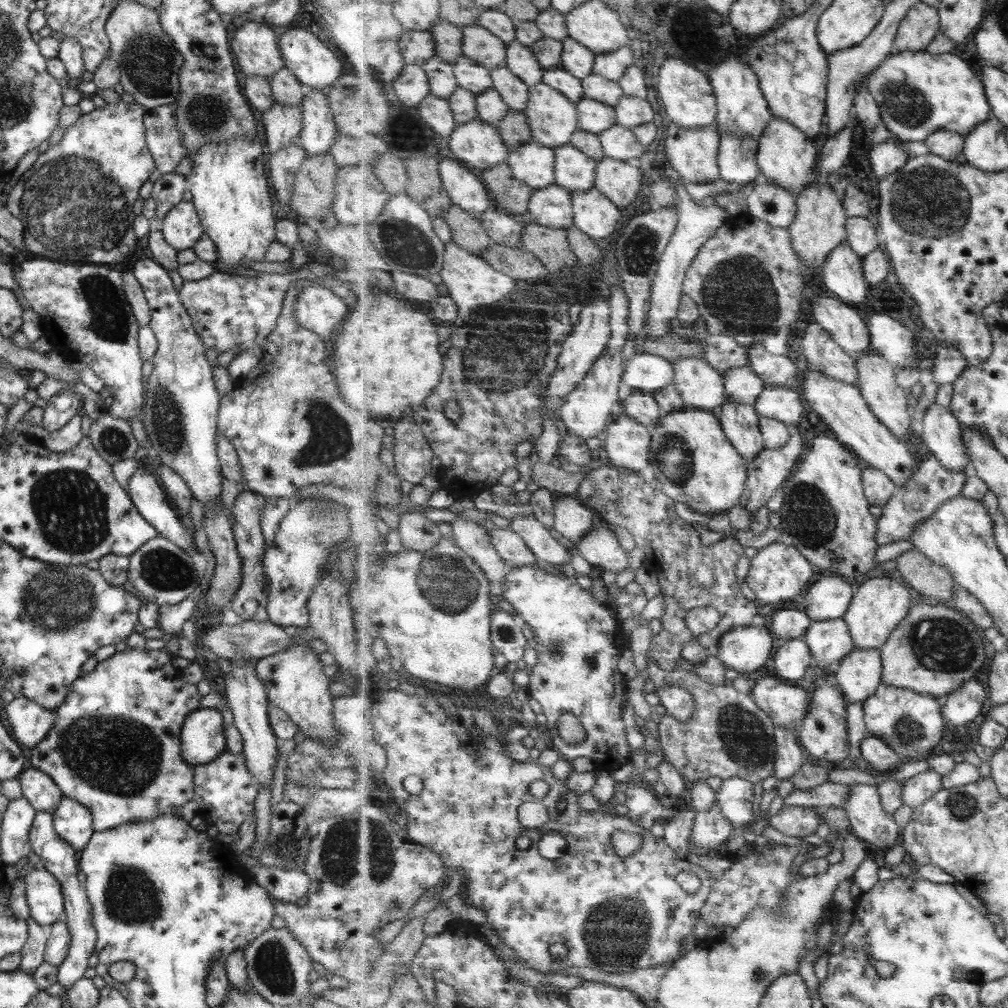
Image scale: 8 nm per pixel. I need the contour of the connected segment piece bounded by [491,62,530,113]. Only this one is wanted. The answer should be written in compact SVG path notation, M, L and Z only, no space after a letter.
M506 64L491 71L494 89L501 93L511 110L525 113L527 110L530 86L521 80Z

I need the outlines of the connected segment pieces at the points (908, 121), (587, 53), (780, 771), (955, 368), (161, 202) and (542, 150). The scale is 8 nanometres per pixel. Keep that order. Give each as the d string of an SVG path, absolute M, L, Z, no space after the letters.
M900 52L887 60L868 76L869 90L879 105L886 129L895 139L921 142L937 131L951 131L966 137L979 124L991 120L992 108L986 90L975 70L953 53L929 54L929 52Z
M571 36L562 42L563 54L561 65L577 78L587 78L594 72L596 55L587 48L573 40Z
M776 726L776 777L778 780L790 780L806 763L806 750L798 739L796 731Z
M941 344L936 351L936 357L932 364L932 378L938 384L954 383L965 368L968 362L964 352L952 346Z
M173 172L159 176L152 183L150 197L157 204L155 209L157 219L162 219L173 205L181 201L186 185L186 179Z
M540 140L511 148L508 163L514 177L534 189L556 184L556 152Z

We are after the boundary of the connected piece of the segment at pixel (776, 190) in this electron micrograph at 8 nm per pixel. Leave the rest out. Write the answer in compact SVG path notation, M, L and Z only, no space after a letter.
M765 177L755 184L748 195L749 213L773 226L789 228L798 213L796 196L777 184L768 184Z

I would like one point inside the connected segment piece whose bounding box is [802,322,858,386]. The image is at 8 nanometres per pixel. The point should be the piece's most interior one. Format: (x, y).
(820, 350)

